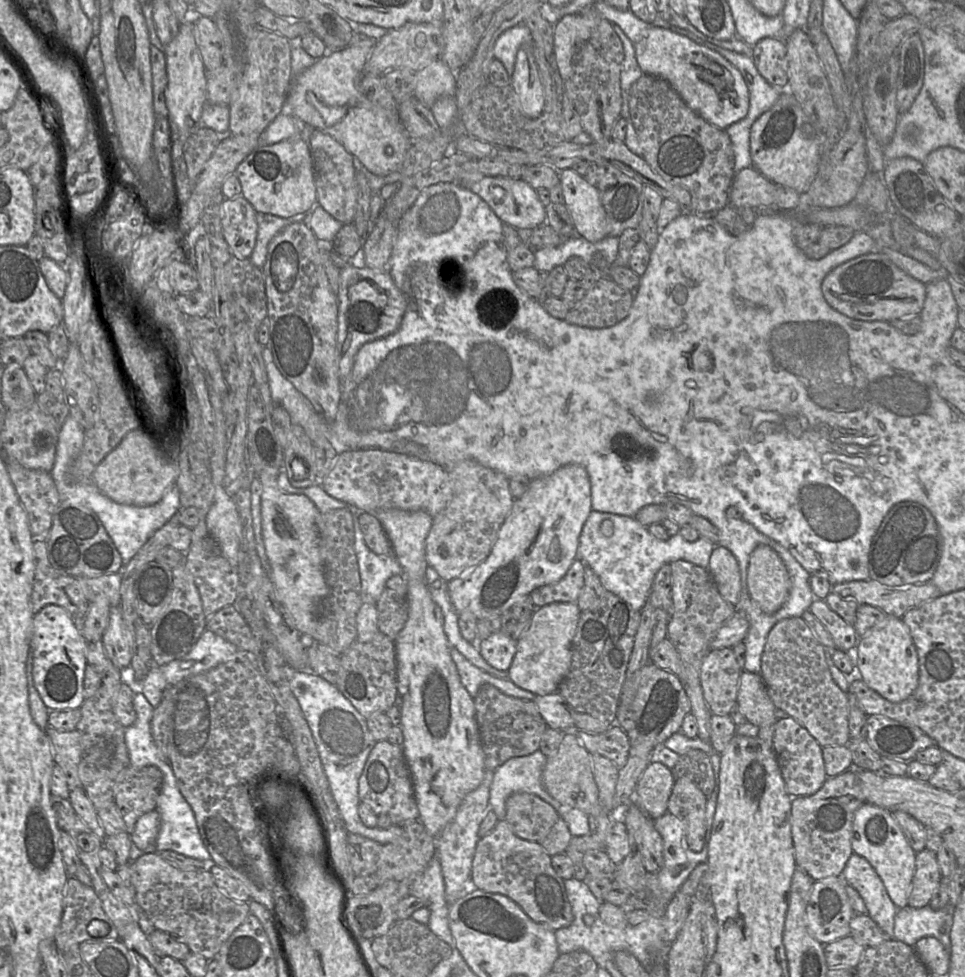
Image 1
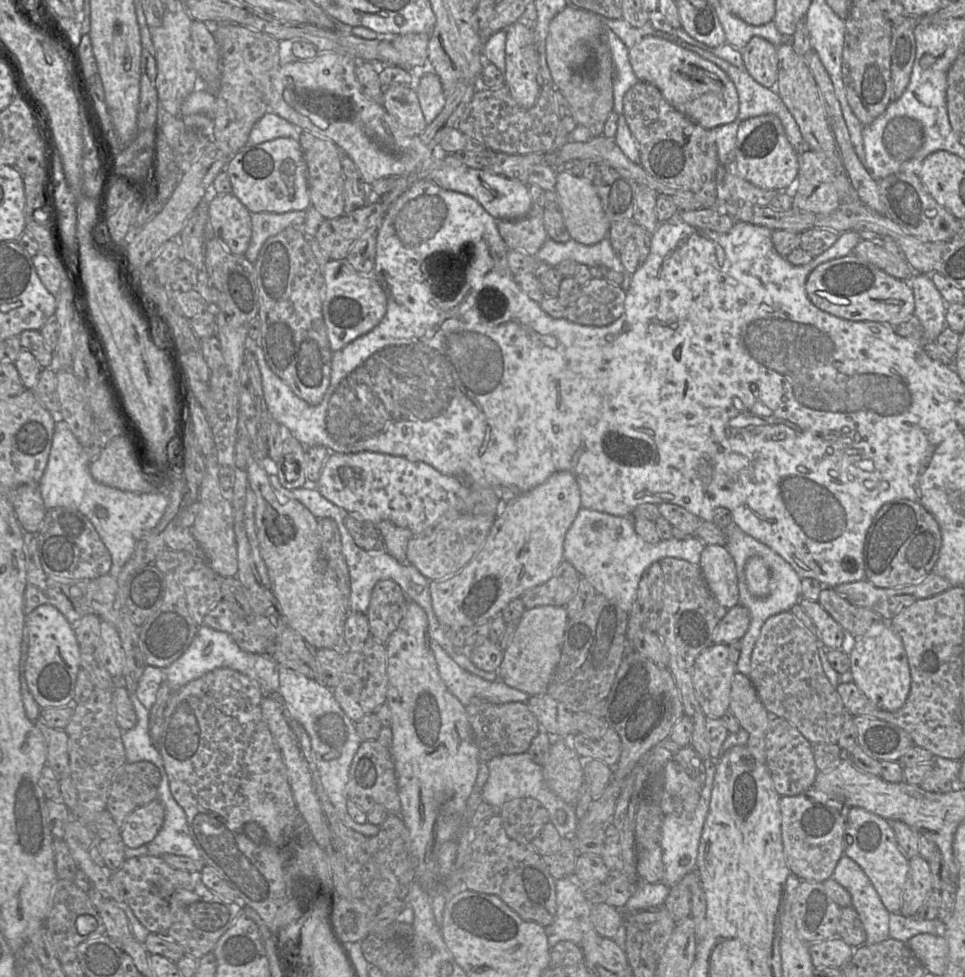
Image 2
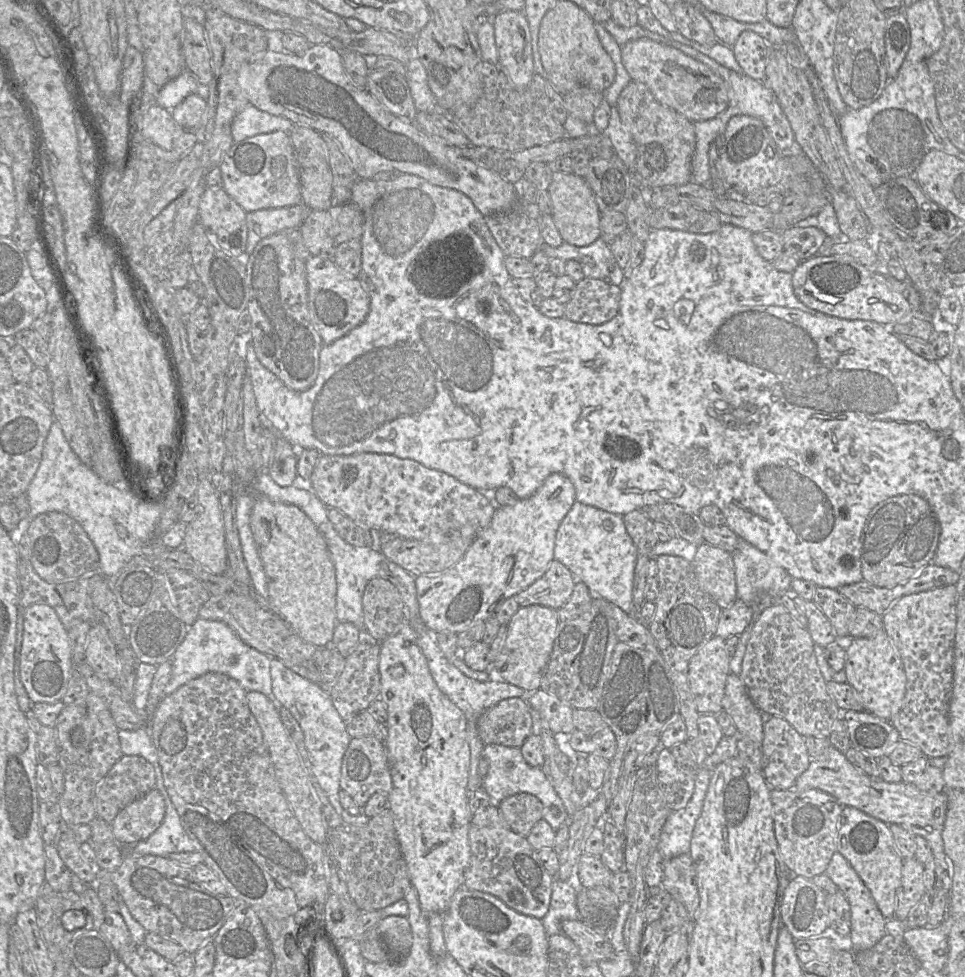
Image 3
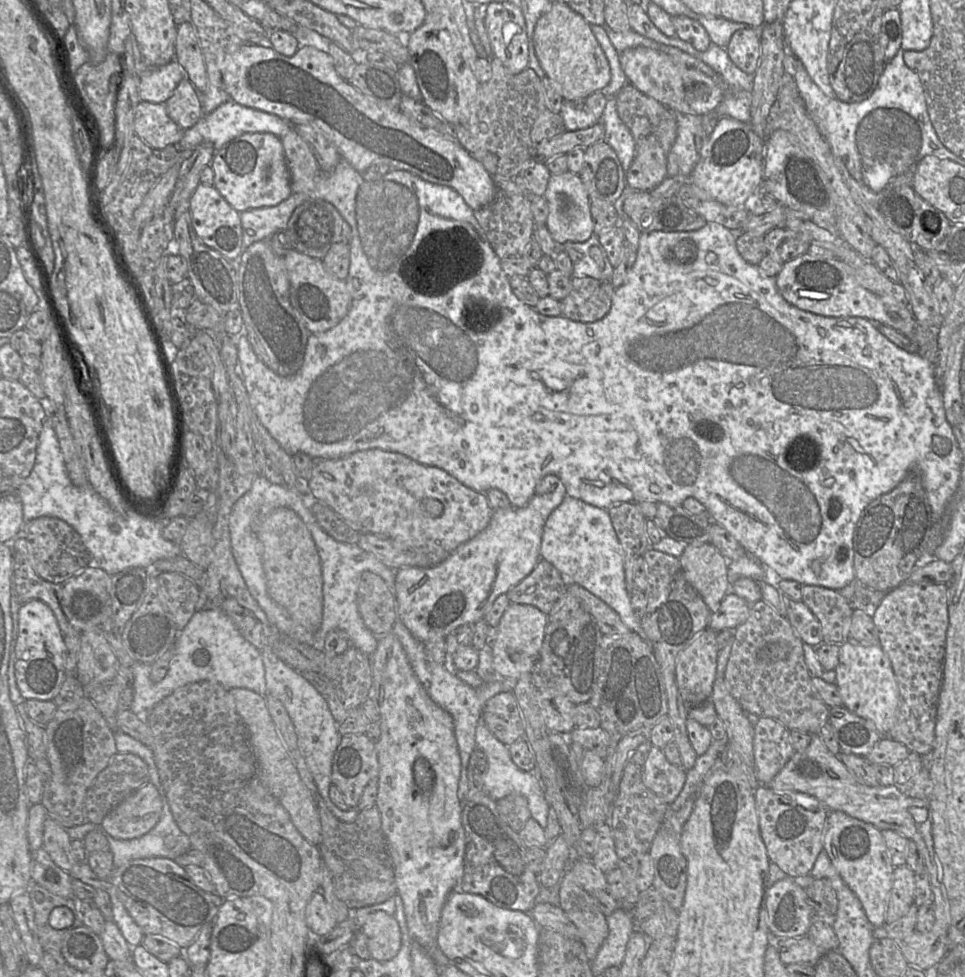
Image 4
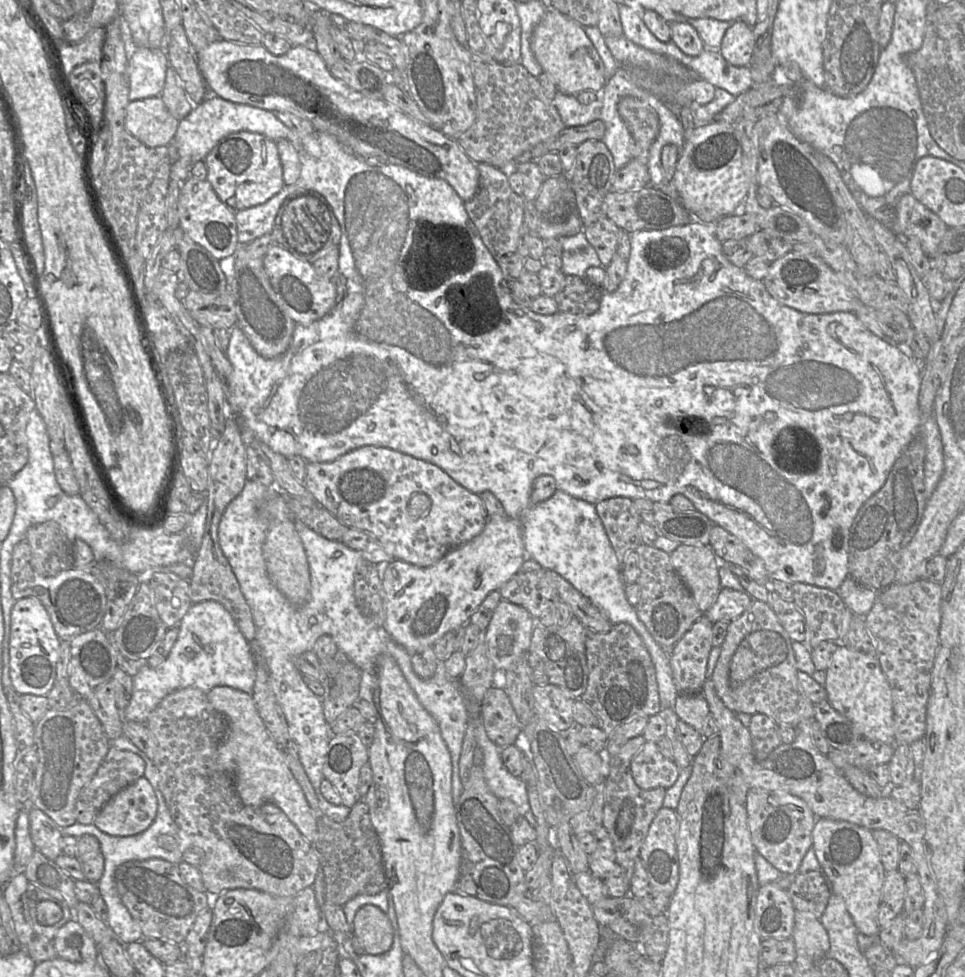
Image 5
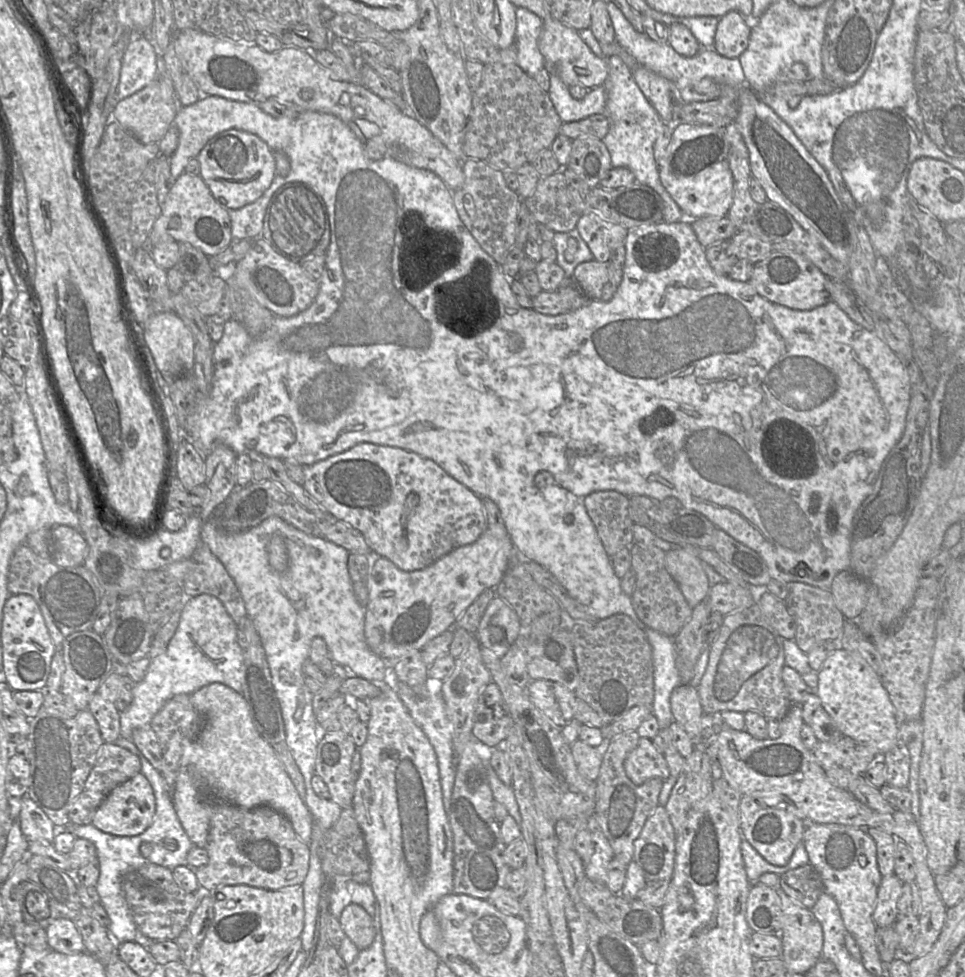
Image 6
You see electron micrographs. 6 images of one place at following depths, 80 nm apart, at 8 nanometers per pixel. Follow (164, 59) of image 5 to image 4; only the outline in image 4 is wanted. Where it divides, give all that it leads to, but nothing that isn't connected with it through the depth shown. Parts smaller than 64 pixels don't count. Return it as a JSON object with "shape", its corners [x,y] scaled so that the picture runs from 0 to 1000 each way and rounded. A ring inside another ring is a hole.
{"shape":[[[182,61],[151,71],[144,76],[144,99],[147,103],[171,106],[192,80],[191,71]]]}

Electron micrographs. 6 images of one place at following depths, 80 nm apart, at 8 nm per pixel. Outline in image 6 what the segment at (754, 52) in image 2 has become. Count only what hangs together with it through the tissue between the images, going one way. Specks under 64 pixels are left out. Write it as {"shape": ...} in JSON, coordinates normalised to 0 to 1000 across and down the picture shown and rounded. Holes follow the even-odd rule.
{"shape":[[[764,11],[745,18],[739,49],[752,59],[766,59],[774,50],[778,29]]]}

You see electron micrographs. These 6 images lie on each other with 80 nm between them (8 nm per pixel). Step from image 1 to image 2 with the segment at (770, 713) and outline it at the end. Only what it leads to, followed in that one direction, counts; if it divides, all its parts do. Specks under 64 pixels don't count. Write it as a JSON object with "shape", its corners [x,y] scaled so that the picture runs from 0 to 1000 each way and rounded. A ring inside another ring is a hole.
{"shape":[[[763,688],[759,694],[755,728],[764,735],[776,755],[773,765],[785,781],[794,782],[793,755],[798,736],[776,692]]]}

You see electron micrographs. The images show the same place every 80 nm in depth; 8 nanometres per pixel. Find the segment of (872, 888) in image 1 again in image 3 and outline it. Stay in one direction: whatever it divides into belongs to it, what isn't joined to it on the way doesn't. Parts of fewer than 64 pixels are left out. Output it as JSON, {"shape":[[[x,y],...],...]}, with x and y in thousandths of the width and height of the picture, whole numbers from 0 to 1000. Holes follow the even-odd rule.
{"shape":[[[865,872],[855,892],[879,921],[882,930],[882,953],[880,956],[885,974],[892,974],[903,971],[918,956],[918,940],[912,933],[902,911],[892,901],[888,893],[880,882],[868,872]]]}

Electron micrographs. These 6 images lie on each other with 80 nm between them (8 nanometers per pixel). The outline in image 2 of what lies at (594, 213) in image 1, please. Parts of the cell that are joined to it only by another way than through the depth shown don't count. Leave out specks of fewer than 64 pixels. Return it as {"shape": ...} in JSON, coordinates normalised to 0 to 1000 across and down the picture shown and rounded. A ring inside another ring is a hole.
{"shape":[[[578,174],[575,194],[579,201],[579,215],[592,245],[605,251],[616,251],[629,243],[633,228],[625,217],[619,194],[612,185]]]}

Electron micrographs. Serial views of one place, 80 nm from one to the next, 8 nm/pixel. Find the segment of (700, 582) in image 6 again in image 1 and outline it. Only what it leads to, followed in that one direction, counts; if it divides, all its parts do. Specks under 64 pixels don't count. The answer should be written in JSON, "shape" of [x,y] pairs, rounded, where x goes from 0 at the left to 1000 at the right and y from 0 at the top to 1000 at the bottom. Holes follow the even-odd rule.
{"shape":[[[742,558],[736,569],[734,584],[749,613],[764,621],[768,607],[768,589],[766,576],[760,566],[750,559]]]}

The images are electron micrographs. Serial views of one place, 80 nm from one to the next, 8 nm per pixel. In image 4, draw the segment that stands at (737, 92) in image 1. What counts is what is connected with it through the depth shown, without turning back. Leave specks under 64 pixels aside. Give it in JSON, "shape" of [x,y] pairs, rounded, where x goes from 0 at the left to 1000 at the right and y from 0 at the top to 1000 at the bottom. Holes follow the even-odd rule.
{"shape":[[[669,48],[653,49],[642,54],[642,63],[651,85],[699,116],[732,119],[738,116],[750,100],[748,89],[738,80],[681,51]]]}

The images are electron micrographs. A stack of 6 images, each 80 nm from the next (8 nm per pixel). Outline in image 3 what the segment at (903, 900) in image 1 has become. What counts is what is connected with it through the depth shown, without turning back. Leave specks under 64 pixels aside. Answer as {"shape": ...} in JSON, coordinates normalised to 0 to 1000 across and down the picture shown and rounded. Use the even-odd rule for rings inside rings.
{"shape":[[[876,825],[869,839],[867,872],[880,882],[902,911],[915,938],[918,941],[925,939],[937,880],[928,869],[921,844],[888,827]]]}

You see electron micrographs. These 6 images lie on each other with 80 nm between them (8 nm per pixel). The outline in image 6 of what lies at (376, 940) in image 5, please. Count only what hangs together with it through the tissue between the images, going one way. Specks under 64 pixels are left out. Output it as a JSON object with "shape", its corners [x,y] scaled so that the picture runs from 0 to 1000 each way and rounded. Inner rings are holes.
{"shape":[[[362,925],[350,941],[359,958],[372,972],[379,971],[387,965],[390,958],[387,941],[376,928]]]}

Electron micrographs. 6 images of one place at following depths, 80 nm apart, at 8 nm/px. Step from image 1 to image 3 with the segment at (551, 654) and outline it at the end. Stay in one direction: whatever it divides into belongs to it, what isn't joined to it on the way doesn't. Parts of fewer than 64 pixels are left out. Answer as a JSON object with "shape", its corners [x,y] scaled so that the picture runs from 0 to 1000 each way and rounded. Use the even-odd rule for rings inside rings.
{"shape":[[[560,619],[538,621],[525,639],[525,650],[511,683],[525,698],[541,704],[544,708],[560,705],[563,687],[569,677],[577,643],[580,636],[577,624]]]}

